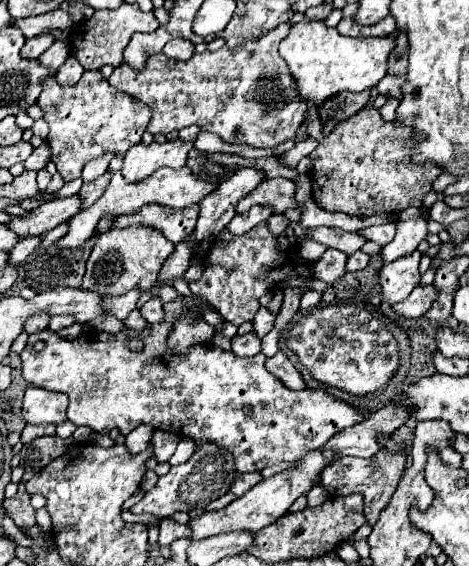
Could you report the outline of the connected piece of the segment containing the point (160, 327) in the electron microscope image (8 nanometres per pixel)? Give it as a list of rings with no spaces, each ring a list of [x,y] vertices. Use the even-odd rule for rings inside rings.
[[[183,301],[163,303],[165,321],[153,323],[143,331],[119,331],[115,335],[101,331],[85,331],[77,339],[57,337],[53,331],[33,333],[25,351],[21,353],[23,361],[23,377],[29,385],[43,387],[49,391],[59,391],[69,397],[67,419],[73,425],[85,425],[97,433],[109,433],[111,429],[119,429],[121,435],[131,433],[137,425],[147,423],[153,429],[169,431],[179,437],[187,437],[195,441],[195,449],[203,443],[215,443],[225,447],[235,461],[235,469],[239,473],[261,471],[263,467],[281,463],[281,461],[297,461],[305,453],[313,449],[321,449],[337,431],[351,427],[363,421],[363,413],[353,409],[351,405],[329,397],[325,391],[291,391],[277,377],[273,377],[265,369],[265,355],[257,353],[255,357],[237,357],[233,351],[223,351],[219,347],[205,347],[203,343],[195,343],[187,353],[173,353],[167,345],[167,337],[175,325],[175,321],[183,313],[195,313],[197,309],[187,307]],[[127,337],[143,337],[145,349],[141,353],[133,353],[125,347]],[[37,341],[45,343],[43,351],[35,351],[33,345]],[[249,407],[251,413],[243,409]]]

